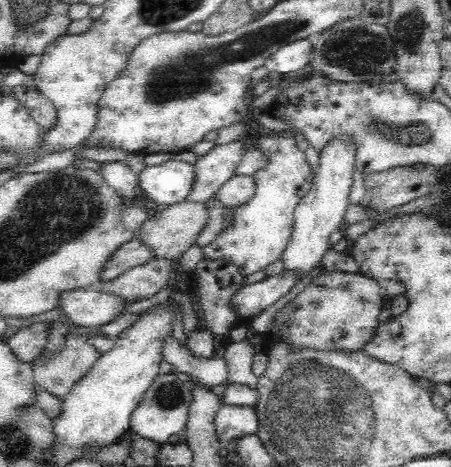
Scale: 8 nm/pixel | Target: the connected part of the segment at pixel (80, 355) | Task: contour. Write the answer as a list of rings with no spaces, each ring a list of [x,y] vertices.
[[[72,335],[64,339],[63,350],[51,356],[39,355],[31,363],[36,384],[47,393],[63,400],[98,362],[100,353],[87,343],[88,335]]]

